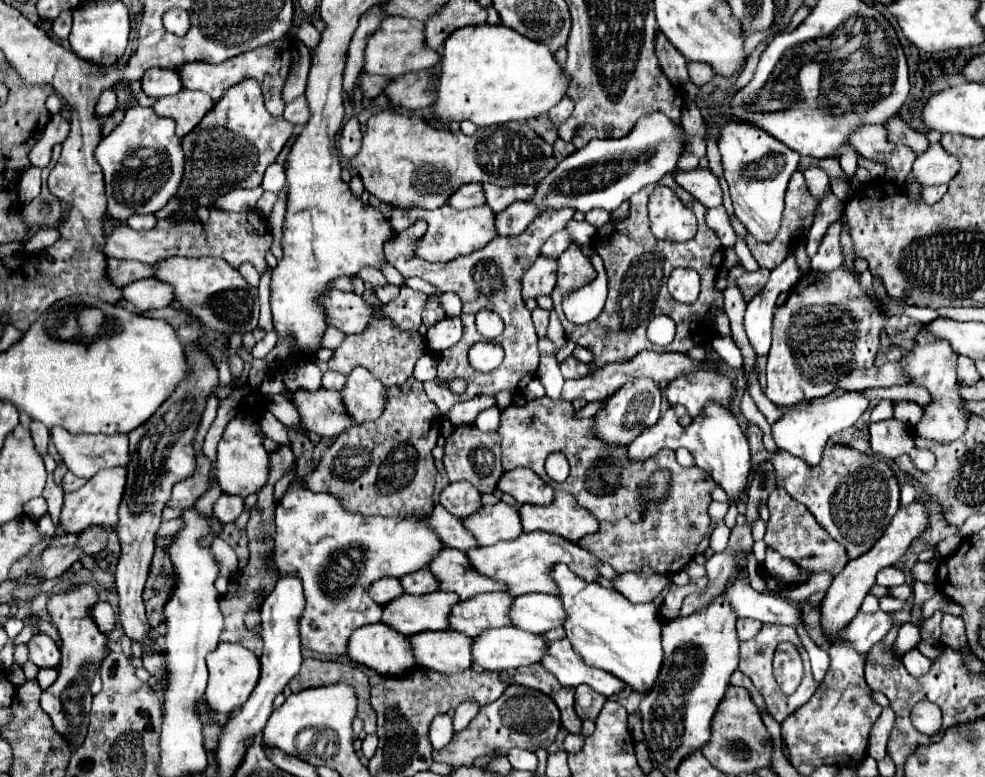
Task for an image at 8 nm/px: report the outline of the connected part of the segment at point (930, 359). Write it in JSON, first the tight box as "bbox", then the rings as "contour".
{"bbox":[901,332,967,442],"contour":[[[919,332],[917,336],[917,346],[909,350],[909,356],[901,358],[901,366],[905,372],[911,376],[913,384],[923,386],[931,392],[933,404],[924,408],[924,414],[919,423],[915,426],[915,432],[921,434],[923,438],[937,440],[937,442],[953,442],[959,436],[963,436],[967,428],[967,410],[959,408],[959,392],[957,392],[957,374],[955,374],[955,352],[945,340],[937,340],[935,336],[927,332]]]}

